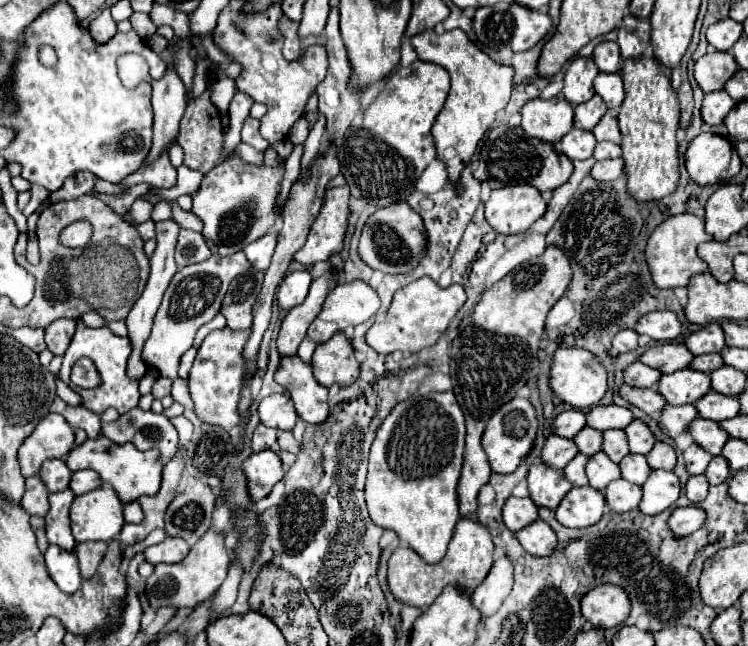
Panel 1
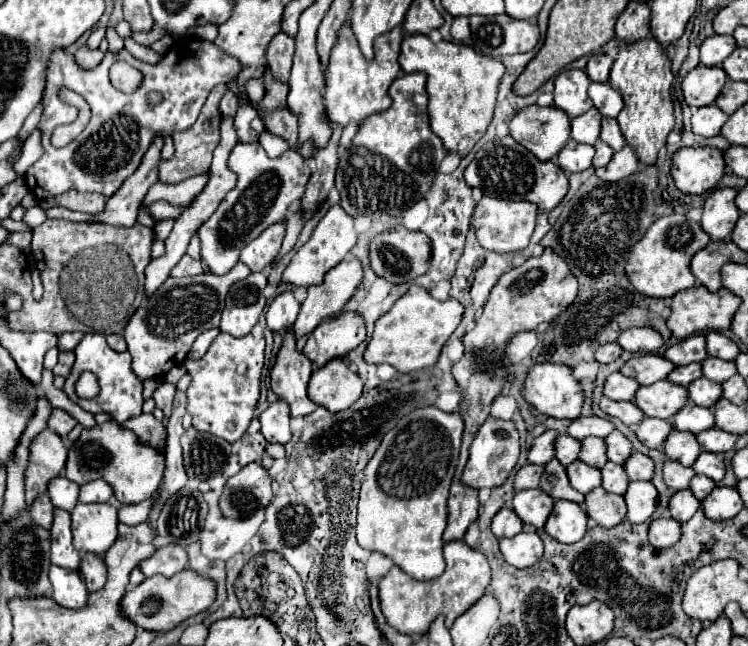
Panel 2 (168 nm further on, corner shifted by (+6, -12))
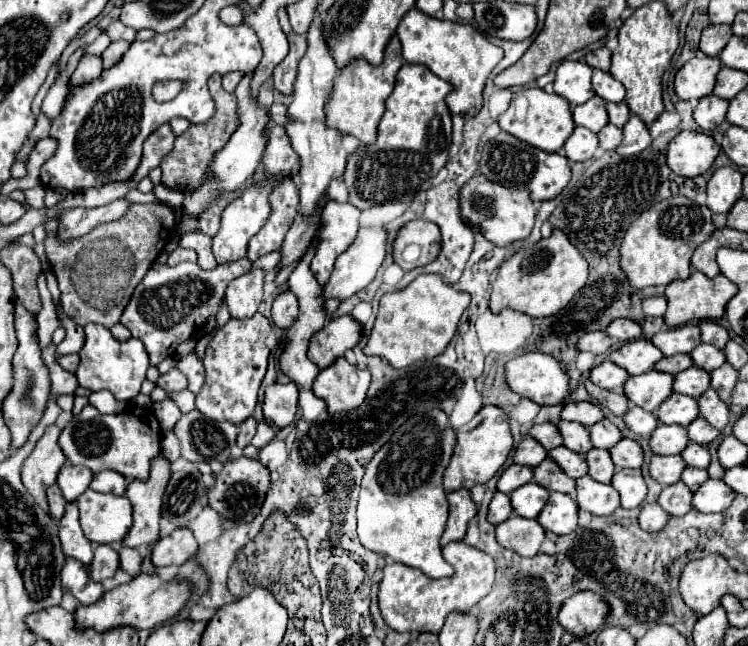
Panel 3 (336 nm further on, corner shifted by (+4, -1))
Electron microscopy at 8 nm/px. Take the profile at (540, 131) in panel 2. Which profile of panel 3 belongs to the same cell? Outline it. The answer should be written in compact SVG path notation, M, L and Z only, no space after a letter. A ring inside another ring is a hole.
M544 89L516 91L508 111L498 117L498 123L506 133L512 133L514 137L518 137L542 151L560 151L564 141L570 137L570 133L574 129L568 101L556 93L552 93L552 95L546 93Z

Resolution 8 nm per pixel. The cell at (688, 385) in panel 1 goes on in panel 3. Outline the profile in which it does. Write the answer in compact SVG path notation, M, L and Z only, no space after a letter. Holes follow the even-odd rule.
M652 369L648 373L630 377L624 383L624 393L634 405L646 411L656 411L672 395L672 383L674 375Z

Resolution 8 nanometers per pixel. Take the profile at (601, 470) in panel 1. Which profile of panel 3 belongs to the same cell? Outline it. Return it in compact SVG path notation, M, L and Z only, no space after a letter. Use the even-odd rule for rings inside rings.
M560 447L560 449L554 449L552 453L548 453L562 469L568 477L572 479L578 479L578 477L584 477L588 473L588 463L584 461L582 455L566 449L566 447Z

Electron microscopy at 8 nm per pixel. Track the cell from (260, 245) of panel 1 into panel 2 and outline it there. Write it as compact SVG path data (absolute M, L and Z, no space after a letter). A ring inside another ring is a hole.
M286 220L272 224L270 228L266 228L266 232L262 232L262 236L258 236L250 244L246 244L240 260L252 272L262 272L272 262L272 258L280 252L284 234L286 234Z

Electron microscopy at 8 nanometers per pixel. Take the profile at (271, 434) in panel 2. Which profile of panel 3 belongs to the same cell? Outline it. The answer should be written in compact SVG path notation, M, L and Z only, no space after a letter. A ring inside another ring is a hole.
M274 383L266 389L264 397L264 417L266 423L272 429L284 429L294 423L296 415L296 399L298 399L298 389L292 383Z

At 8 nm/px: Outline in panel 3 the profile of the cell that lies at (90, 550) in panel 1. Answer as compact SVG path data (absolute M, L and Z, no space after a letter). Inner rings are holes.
M96 545L94 547L94 559L90 563L90 571L92 571L94 581L104 581L108 577L114 577L118 567L120 567L118 553L110 545Z

